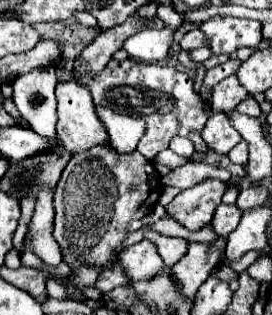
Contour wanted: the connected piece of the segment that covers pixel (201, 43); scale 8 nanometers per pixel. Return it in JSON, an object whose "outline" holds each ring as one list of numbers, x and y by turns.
{"outline":[[196,27,196,29,190,29,182,41,180,41,182,49,186,51,192,51,192,49,198,49,198,47,210,47,210,43,206,43,206,35,202,35,202,31]]}

